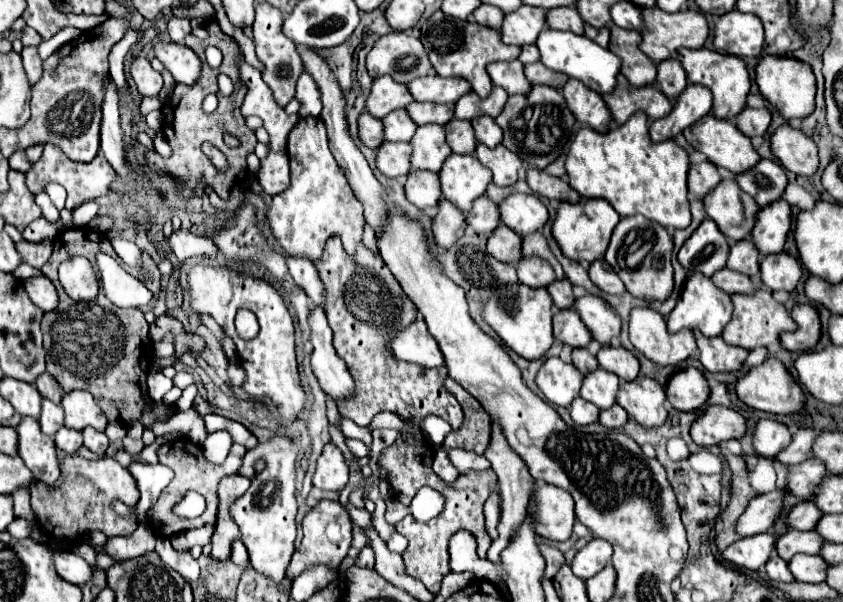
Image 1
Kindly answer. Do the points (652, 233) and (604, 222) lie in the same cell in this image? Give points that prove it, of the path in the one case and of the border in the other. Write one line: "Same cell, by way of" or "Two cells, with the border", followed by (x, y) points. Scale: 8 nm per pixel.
Two cells, with the border (604, 257), (613, 234), (613, 229), (618, 225), (618, 222), (621, 220), (621, 218)

